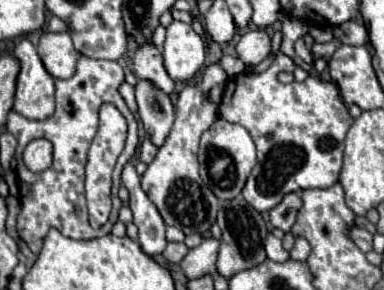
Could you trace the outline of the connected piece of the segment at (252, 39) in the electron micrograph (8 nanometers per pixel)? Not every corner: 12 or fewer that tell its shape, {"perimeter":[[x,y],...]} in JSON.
{"perimeter":[[251,30],[237,42],[245,66],[257,66],[271,52],[265,30]]}

